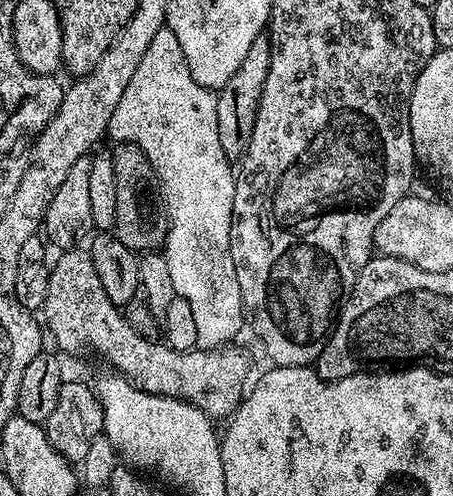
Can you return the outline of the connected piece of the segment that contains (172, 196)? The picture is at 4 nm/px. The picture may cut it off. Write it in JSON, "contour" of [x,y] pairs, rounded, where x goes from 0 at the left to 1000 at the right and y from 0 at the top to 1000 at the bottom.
{"contour":[[[362,56],[338,73],[338,89],[329,89],[249,234],[241,234],[236,270],[254,290],[298,288],[311,306],[320,306],[342,343],[373,450],[364,490],[373,558],[382,565],[386,599],[417,605],[417,623],[435,651],[437,704],[472,706],[477,698],[508,692],[536,649],[541,657],[532,573],[523,573],[523,548],[506,500],[523,351],[488,298],[488,282],[479,282],[479,188],[426,161],[426,145],[417,145],[417,129],[408,129],[408,105],[400,105],[400,87],[377,60]]]}

